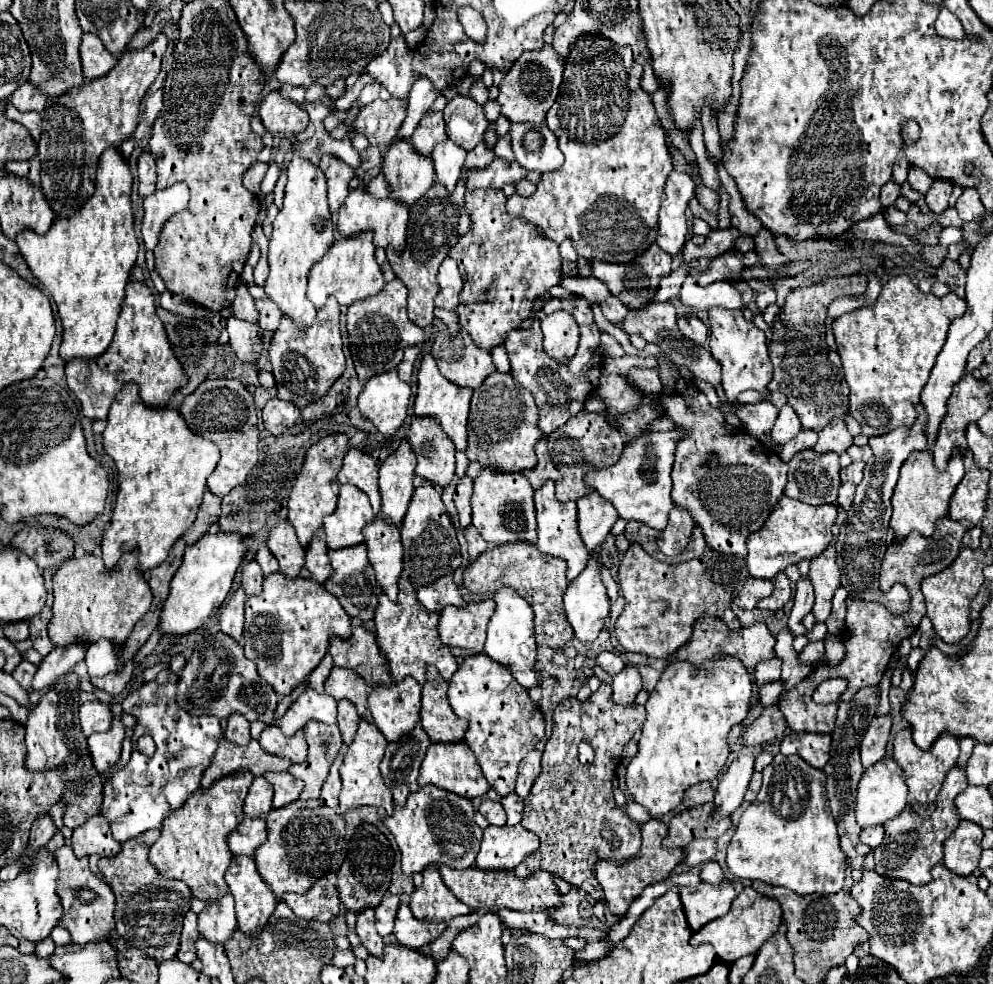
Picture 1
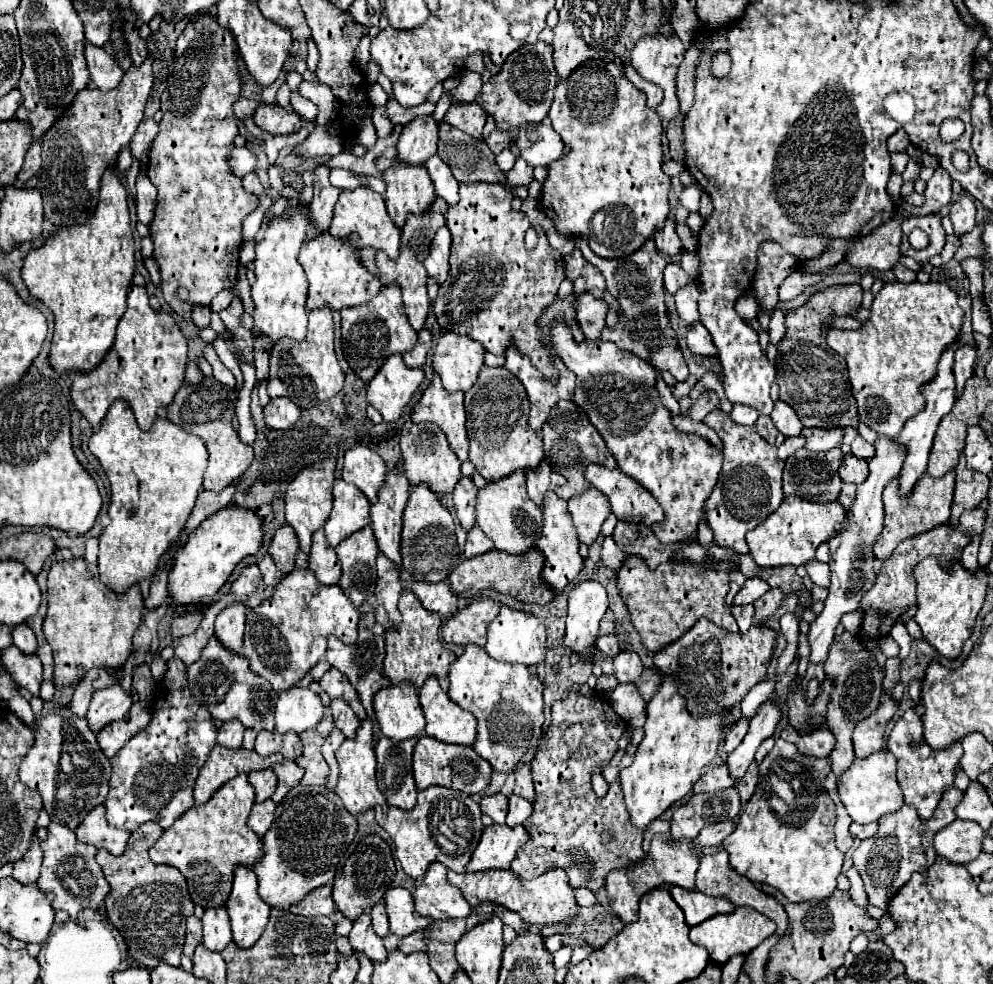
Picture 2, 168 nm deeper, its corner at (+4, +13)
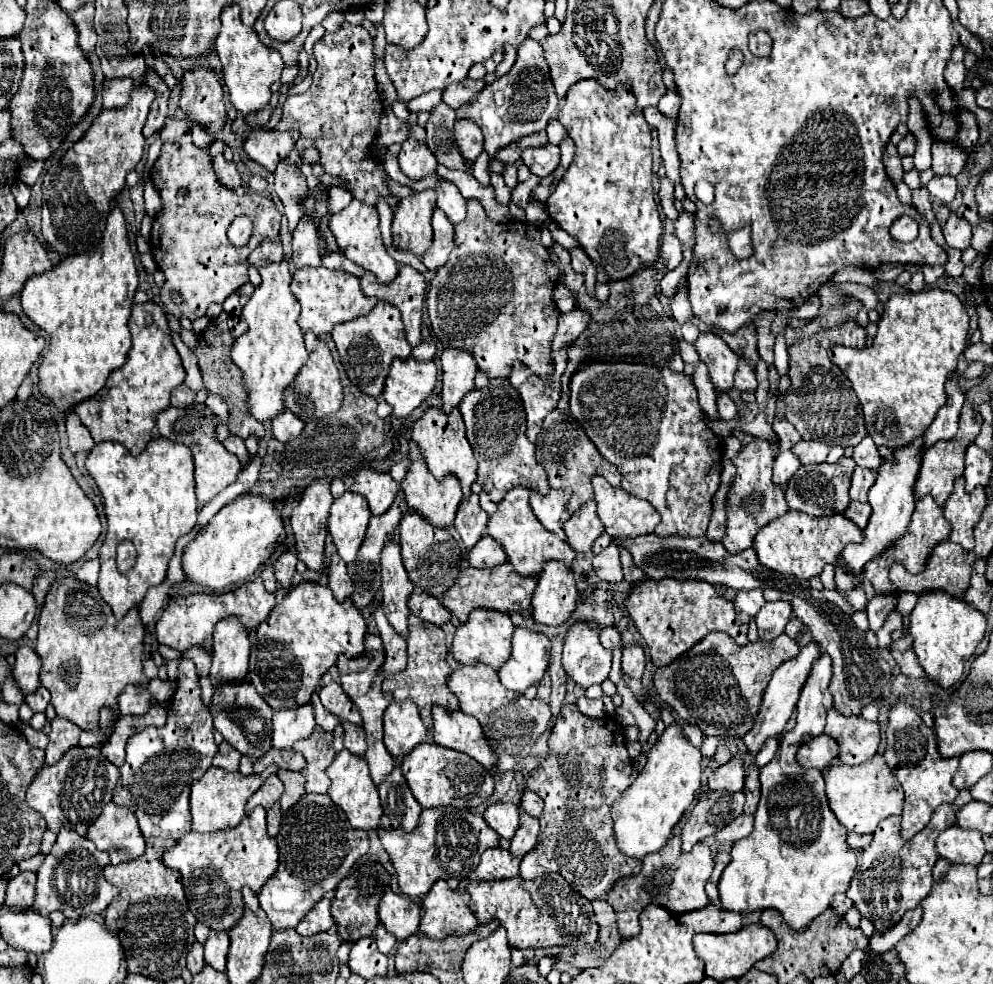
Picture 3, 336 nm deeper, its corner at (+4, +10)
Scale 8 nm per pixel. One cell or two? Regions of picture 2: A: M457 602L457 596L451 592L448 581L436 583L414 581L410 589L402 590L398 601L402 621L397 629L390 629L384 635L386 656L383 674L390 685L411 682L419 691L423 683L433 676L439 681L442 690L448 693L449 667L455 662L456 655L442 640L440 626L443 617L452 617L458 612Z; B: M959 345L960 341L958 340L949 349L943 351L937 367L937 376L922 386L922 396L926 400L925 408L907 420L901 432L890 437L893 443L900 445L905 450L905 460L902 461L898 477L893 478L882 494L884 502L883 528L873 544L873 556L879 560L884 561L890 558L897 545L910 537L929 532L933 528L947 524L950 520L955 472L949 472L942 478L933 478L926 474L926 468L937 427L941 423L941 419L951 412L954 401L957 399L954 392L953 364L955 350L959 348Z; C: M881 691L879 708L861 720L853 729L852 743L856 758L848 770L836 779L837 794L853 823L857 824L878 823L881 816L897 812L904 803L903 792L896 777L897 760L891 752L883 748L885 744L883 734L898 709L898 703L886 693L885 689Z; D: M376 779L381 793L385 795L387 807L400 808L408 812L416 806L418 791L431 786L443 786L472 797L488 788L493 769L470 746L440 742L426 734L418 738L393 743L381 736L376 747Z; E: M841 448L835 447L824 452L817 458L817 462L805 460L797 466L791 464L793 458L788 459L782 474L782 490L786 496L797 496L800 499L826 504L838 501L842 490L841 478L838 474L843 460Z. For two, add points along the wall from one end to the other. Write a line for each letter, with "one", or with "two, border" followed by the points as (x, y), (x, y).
A: two, border (409, 589), (425, 608), (436, 612), (442, 617)
B: two, border (925, 473), (915, 482), (907, 495), (900, 495), (898, 493), (896, 489), (898, 477)
C: two, border (884, 749), (870, 753), (856, 758)
D: two, border (418, 738), (412, 749), (411, 760), (412, 778), (418, 790)
E: one

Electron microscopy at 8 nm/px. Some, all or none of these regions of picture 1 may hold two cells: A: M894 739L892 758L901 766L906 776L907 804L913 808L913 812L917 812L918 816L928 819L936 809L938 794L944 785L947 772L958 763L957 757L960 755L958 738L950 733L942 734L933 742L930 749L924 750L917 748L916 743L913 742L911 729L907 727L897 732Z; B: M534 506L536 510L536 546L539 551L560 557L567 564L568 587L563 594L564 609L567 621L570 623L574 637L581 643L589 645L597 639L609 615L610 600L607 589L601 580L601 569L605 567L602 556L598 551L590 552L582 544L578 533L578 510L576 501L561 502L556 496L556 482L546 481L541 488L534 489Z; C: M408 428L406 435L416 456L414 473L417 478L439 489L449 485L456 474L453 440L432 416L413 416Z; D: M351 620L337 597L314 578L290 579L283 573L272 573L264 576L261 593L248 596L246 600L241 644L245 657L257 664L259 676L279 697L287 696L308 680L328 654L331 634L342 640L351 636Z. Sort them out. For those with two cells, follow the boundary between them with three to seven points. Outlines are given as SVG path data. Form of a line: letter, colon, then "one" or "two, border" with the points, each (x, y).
A: one
B: two, border (591, 553), (579, 574), (568, 582)
C: one
D: one

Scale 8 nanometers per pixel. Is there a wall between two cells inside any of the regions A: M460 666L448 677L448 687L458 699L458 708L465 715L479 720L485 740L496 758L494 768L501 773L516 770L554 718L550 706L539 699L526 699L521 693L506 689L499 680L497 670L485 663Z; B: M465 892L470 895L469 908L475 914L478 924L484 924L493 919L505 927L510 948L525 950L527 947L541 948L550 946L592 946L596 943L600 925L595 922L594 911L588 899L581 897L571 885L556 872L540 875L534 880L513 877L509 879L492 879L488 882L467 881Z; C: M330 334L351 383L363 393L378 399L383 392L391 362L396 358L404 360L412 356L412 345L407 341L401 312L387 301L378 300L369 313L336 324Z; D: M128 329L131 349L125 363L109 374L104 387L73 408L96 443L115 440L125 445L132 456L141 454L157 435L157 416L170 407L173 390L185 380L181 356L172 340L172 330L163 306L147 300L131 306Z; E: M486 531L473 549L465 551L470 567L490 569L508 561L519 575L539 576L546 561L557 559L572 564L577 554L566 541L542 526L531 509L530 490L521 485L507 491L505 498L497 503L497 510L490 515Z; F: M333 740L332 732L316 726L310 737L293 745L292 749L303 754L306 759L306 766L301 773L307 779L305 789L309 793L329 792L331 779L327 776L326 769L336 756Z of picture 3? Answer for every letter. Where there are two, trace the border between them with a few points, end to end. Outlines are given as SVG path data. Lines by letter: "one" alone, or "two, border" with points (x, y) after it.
A: one
B: one
C: one
D: one
E: two, border (486, 534), (502, 547), (507, 560)
F: one

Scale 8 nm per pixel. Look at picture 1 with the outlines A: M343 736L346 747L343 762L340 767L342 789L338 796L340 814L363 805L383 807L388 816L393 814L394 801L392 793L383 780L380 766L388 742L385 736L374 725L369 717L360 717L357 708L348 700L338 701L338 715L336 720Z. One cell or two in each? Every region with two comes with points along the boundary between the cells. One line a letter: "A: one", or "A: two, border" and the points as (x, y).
A: two, border (360, 717), (356, 732), (347, 747)

